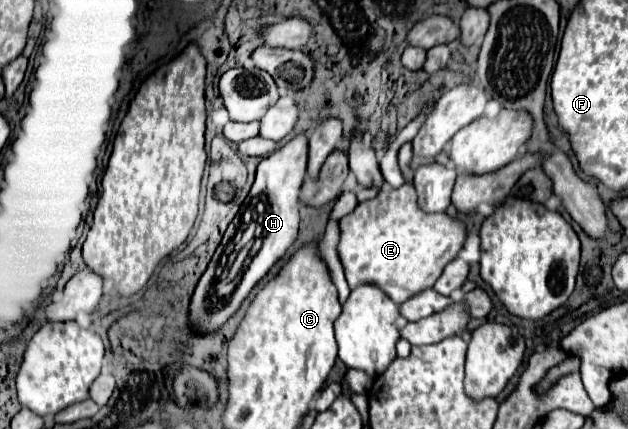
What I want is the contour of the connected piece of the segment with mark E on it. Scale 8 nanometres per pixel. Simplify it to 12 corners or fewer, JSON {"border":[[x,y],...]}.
{"border":[[385,188],[339,222],[349,288],[397,306],[465,242],[415,188]]}

